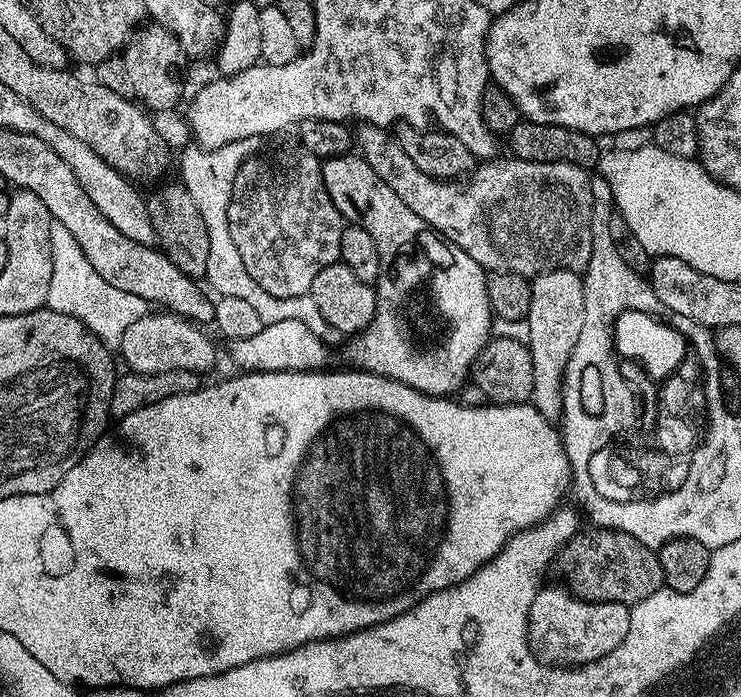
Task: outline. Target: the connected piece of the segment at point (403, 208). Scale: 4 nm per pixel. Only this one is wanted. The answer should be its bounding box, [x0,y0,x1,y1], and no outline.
[322,154,494,397]

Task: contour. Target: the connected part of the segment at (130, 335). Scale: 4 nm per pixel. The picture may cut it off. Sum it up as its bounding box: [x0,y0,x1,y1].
[118,310,216,374]

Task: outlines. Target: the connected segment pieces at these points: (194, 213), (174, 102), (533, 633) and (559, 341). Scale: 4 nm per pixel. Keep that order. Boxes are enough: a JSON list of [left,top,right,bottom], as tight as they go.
[[147,182,210,278],[122,22,190,113],[528,587,630,666],[526,268,584,422]]

